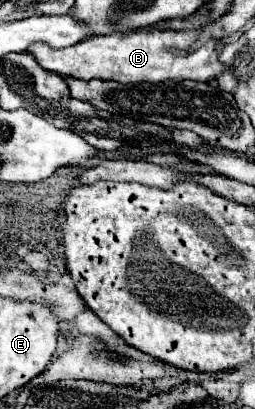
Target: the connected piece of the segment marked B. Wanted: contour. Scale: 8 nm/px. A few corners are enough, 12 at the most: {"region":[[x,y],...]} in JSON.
{"region":[[198,31],[94,35],[72,47],[32,43],[36,63],[82,81],[210,81],[216,41]]}

